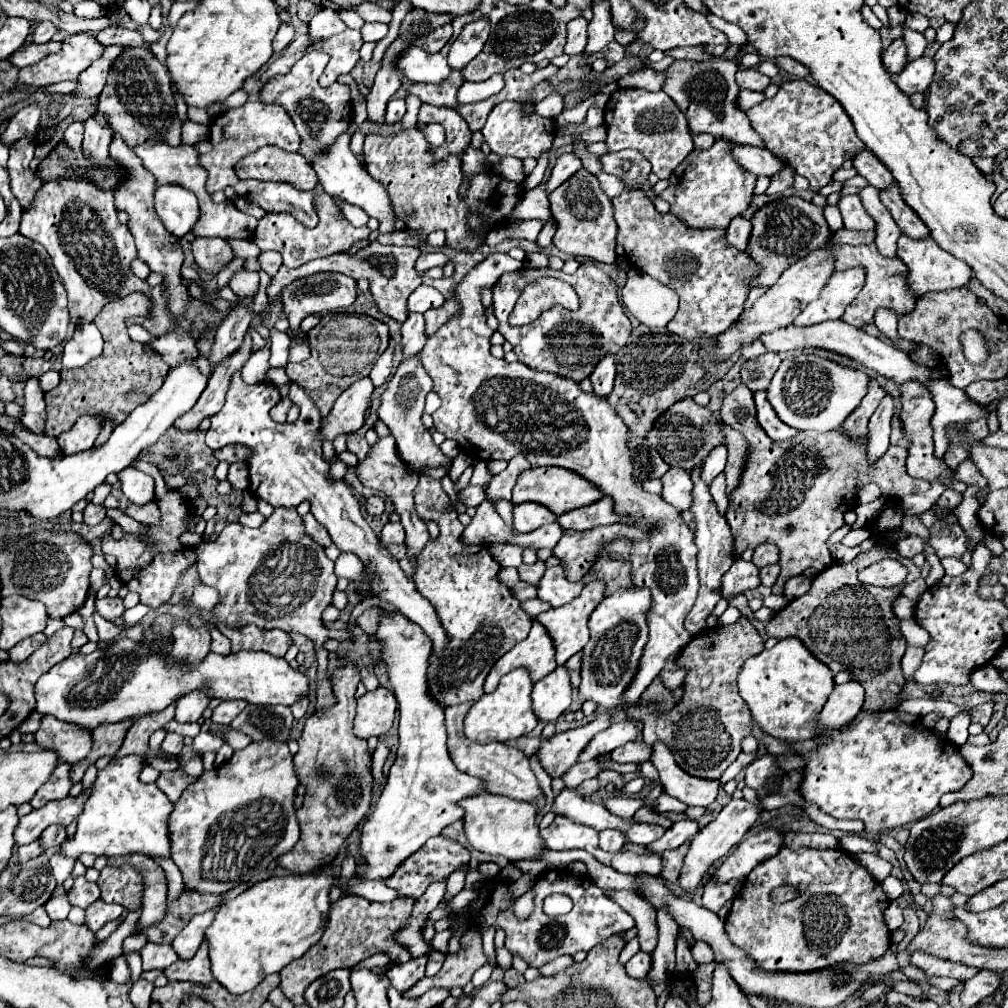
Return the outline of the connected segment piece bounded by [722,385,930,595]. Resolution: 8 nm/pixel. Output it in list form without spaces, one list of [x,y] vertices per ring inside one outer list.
[[[738,385],[722,403],[722,419],[726,425],[732,429],[738,429],[746,441],[748,441],[748,455],[744,463],[744,471],[740,477],[738,487],[730,493],[730,505],[726,509],[726,521],[732,529],[734,537],[734,549],[738,551],[736,557],[742,555],[744,549],[756,549],[760,543],[774,543],[780,549],[781,571],[777,582],[772,587],[772,593],[782,595],[784,581],[788,577],[804,573],[808,567],[814,567],[818,573],[824,571],[834,563],[826,539],[842,527],[842,517],[846,511],[850,511],[856,503],[856,495],[860,489],[868,483],[876,483],[882,493],[890,493],[894,497],[904,497],[910,493],[924,493],[930,489],[928,481],[922,479],[912,479],[906,473],[904,461],[908,455],[908,449],[890,445],[888,451],[870,463],[868,459],[868,437],[850,437],[842,431],[842,427],[832,429],[828,433],[816,433],[816,431],[798,431],[792,439],[788,441],[772,441],[766,431],[760,427],[756,419],[756,409],[754,409],[754,399],[752,391],[744,385]]]

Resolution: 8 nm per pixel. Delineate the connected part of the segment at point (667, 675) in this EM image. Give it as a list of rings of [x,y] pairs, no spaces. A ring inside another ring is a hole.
[[[670,659],[659,676],[668,689],[675,690],[682,685],[686,672],[684,669],[680,669],[678,665],[674,665],[674,659]]]

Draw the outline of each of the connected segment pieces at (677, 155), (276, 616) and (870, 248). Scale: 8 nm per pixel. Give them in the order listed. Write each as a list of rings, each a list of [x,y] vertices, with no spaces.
[[[618,89],[616,93],[610,95],[610,101],[606,103],[604,123],[608,129],[606,137],[608,151],[610,153],[622,149],[640,151],[652,163],[652,171],[660,179],[668,179],[672,171],[694,149],[684,113],[680,113],[676,103],[664,91],[650,93],[644,89]]]
[[[276,507],[258,529],[228,523],[218,539],[196,545],[194,555],[200,579],[220,593],[220,603],[210,611],[210,617],[230,627],[254,623],[262,629],[294,631],[312,639],[318,657],[316,707],[334,706],[336,699],[327,671],[328,651],[324,649],[324,641],[347,640],[352,635],[345,629],[326,629],[320,621],[320,615],[336,589],[334,563],[326,557],[324,547],[304,533],[302,517],[296,513],[296,507]]]
[[[874,243],[854,245],[854,247],[852,245],[840,245],[840,247],[836,247],[836,257],[838,257],[838,261],[836,261],[838,271],[850,269],[850,267],[856,267],[856,265],[862,265],[866,269],[866,285],[860,291],[860,295],[846,307],[842,321],[846,321],[854,327],[860,327],[864,323],[872,323],[876,307],[890,307],[900,315],[906,315],[914,309],[916,301],[914,301],[912,291],[908,287],[908,267],[904,263],[900,263],[900,259],[884,259],[876,251]]]

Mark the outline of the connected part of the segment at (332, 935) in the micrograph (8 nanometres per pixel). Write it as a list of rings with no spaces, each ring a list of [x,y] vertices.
[[[358,895],[340,897],[336,903],[330,905],[328,923],[326,923],[320,943],[310,947],[302,957],[294,959],[290,965],[286,965],[280,971],[280,987],[282,987],[284,995],[294,1005],[306,1005],[304,991],[314,979],[318,979],[334,969],[340,969],[340,967],[350,969],[352,965],[360,963],[366,957],[376,955],[376,953],[386,953],[390,957],[392,965],[408,963],[412,959],[412,955],[406,947],[398,945],[396,937],[410,921],[414,905],[416,905],[416,899],[408,899],[408,897],[398,897],[390,903],[374,903],[374,901],[368,901]]]

